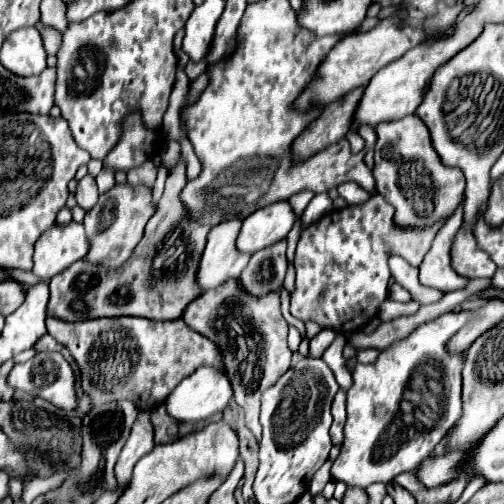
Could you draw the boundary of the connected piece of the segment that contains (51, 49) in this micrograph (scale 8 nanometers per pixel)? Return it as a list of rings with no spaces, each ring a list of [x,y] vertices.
[[[50,26],[40,29],[39,32],[42,36],[48,58],[55,56],[61,46],[62,33]]]

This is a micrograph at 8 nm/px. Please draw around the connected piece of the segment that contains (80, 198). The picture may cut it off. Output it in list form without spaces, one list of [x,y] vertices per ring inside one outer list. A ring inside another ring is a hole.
[[[88,174],[84,176],[80,182],[78,182],[78,188],[76,188],[76,202],[78,206],[84,210],[84,212],[90,212],[96,202],[98,202],[98,188],[96,188],[96,182],[94,178]]]

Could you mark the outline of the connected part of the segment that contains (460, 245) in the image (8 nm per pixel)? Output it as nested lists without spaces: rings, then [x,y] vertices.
[[[484,202],[480,206],[478,214],[474,216],[474,220],[466,228],[462,226],[456,232],[452,248],[450,248],[450,266],[452,266],[452,270],[458,276],[468,278],[468,280],[474,280],[474,278],[492,278],[494,272],[496,272],[496,264],[490,262],[488,254],[478,248],[478,244],[474,240],[474,234],[472,234],[472,228],[474,228],[476,220],[484,216],[486,208],[488,208],[488,202]]]

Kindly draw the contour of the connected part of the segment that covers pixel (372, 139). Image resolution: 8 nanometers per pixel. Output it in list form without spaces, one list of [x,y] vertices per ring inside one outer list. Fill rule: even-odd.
[[[362,125],[358,129],[358,133],[365,140],[365,147],[368,150],[372,150],[377,140],[374,128],[368,125]]]

